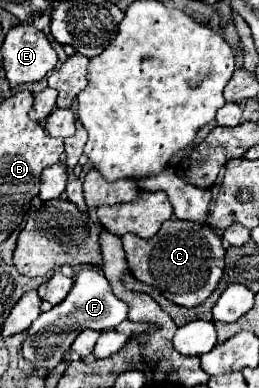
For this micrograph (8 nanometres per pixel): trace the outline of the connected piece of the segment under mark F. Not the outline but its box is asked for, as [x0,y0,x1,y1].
[22,264,128,370]

